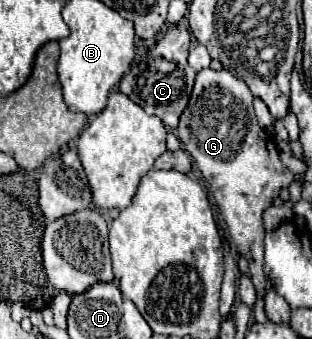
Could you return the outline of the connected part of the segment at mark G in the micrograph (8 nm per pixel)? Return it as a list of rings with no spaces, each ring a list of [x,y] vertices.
[[[204,69],[196,75],[190,103],[180,117],[178,137],[210,185],[210,193],[220,209],[222,219],[226,221],[230,243],[250,265],[252,283],[258,291],[254,313],[256,321],[264,323],[266,313],[262,295],[266,279],[262,271],[264,243],[260,243],[264,237],[262,213],[272,205],[284,187],[290,187],[294,173],[280,161],[274,139],[258,127],[250,89],[242,79],[234,77],[226,69]]]

